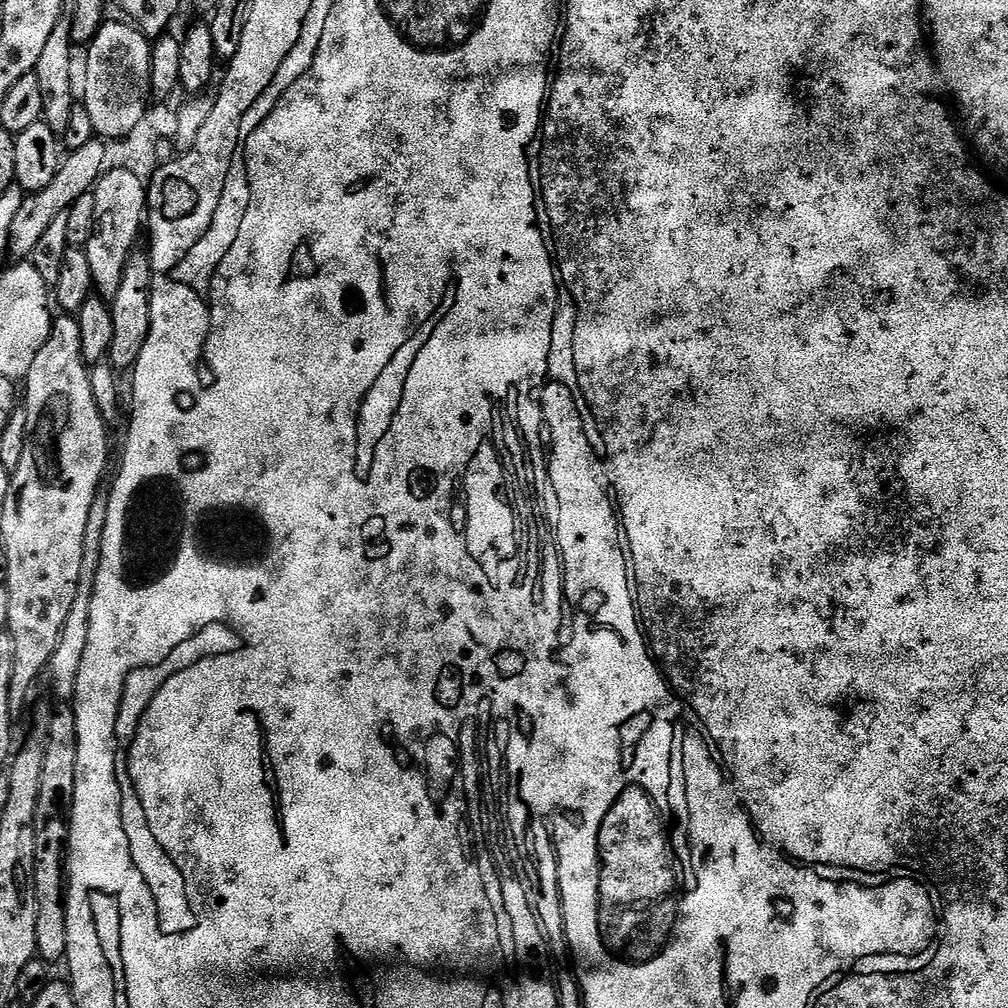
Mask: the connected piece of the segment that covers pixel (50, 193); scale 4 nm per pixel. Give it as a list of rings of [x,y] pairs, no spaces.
[[[92,139],[90,143],[81,148],[75,149],[71,153],[72,157],[65,159],[61,163],[58,174],[54,178],[54,182],[50,182],[50,186],[46,186],[41,192],[29,195],[28,201],[17,210],[12,216],[12,252],[16,258],[28,258],[32,251],[39,246],[44,240],[44,235],[48,232],[48,227],[55,222],[56,219],[61,219],[62,214],[67,213],[68,209],[72,207],[72,203],[78,198],[89,195],[96,187],[96,181],[100,179],[102,173],[105,171],[106,163],[104,164],[104,148],[105,145],[99,139]]]

